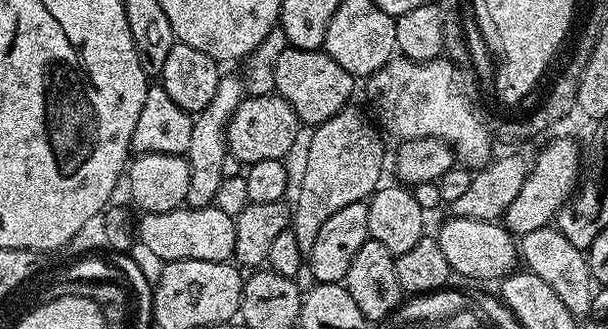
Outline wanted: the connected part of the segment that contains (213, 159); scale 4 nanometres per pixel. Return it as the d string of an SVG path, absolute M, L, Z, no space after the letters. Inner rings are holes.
M223 74L216 85L216 97L212 97L212 101L208 101L208 105L203 111L194 115L192 142L188 144L185 154L186 159L190 163L188 197L186 198L185 206L211 206L216 197L216 189L220 189L222 180L225 179L223 162L228 152L226 126L232 117L232 113L236 113L236 109L248 95L247 84L239 76L238 79L234 75Z

